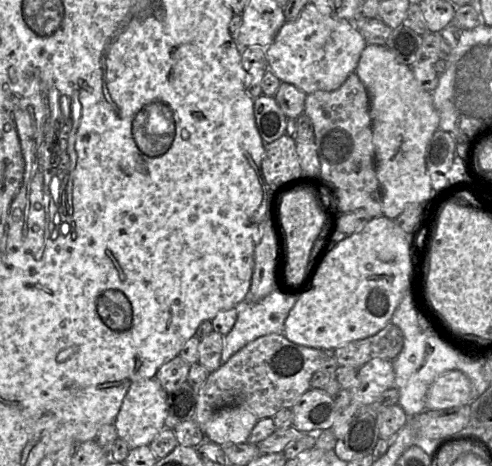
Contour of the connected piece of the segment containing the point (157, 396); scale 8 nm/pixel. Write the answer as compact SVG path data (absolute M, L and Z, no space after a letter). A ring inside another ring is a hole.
M142 378L134 381L120 406L118 414L113 422L116 428L118 438L125 441L129 448L140 446L149 446L154 437L165 427L165 419L167 415L167 392L155 378Z

